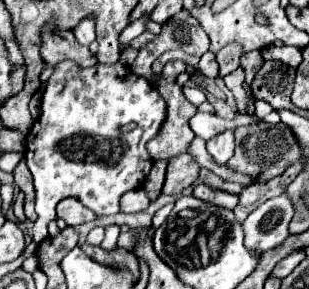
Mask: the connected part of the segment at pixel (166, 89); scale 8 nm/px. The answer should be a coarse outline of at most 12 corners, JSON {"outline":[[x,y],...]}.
{"outline":[[184,61],[164,65],[156,83],[166,119],[146,149],[154,161],[184,153],[198,109],[176,83]]}

